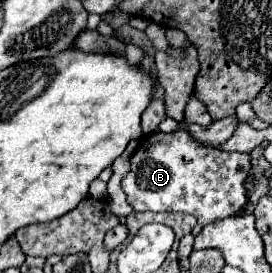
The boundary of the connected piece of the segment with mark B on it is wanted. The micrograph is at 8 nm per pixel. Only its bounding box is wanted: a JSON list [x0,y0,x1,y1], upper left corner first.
[122,129,250,235]

